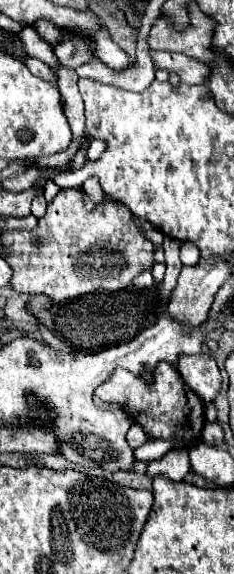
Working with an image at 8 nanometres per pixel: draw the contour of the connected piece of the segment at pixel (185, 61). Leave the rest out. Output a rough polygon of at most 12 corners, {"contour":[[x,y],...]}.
{"contour":[[151,51],[157,69],[187,85],[205,83],[211,67],[195,57]]}

